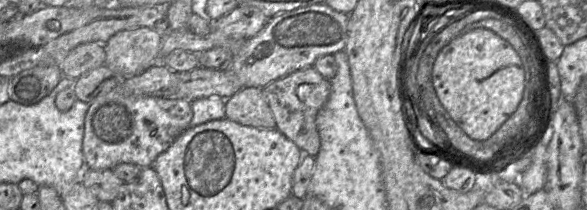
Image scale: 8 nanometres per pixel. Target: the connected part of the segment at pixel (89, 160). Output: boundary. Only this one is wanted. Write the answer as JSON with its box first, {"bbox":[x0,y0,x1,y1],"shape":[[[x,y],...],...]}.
{"bbox":[82,84,192,170],"shape":[[[120,84],[89,103],[82,144],[85,167],[93,170],[113,169],[120,163],[152,167],[156,157],[191,127],[192,117],[191,101],[154,95],[129,95],[124,93]]]}

